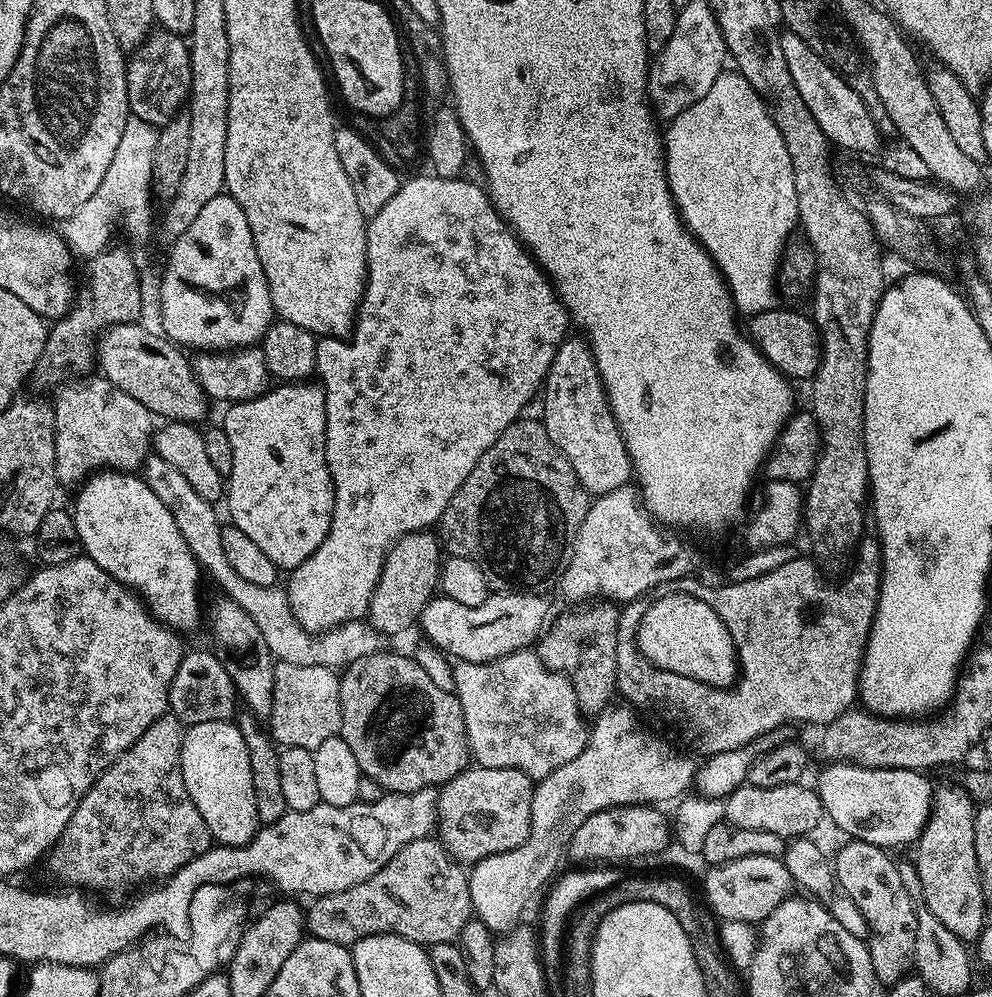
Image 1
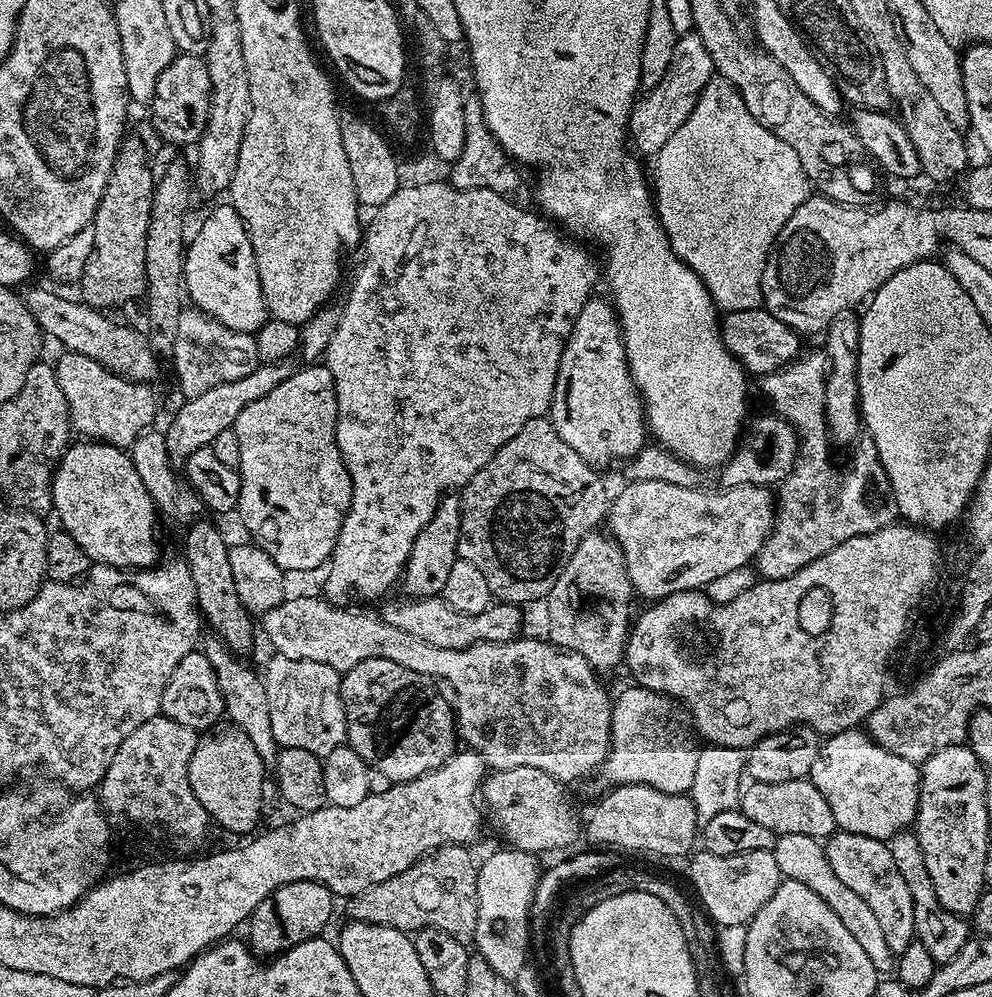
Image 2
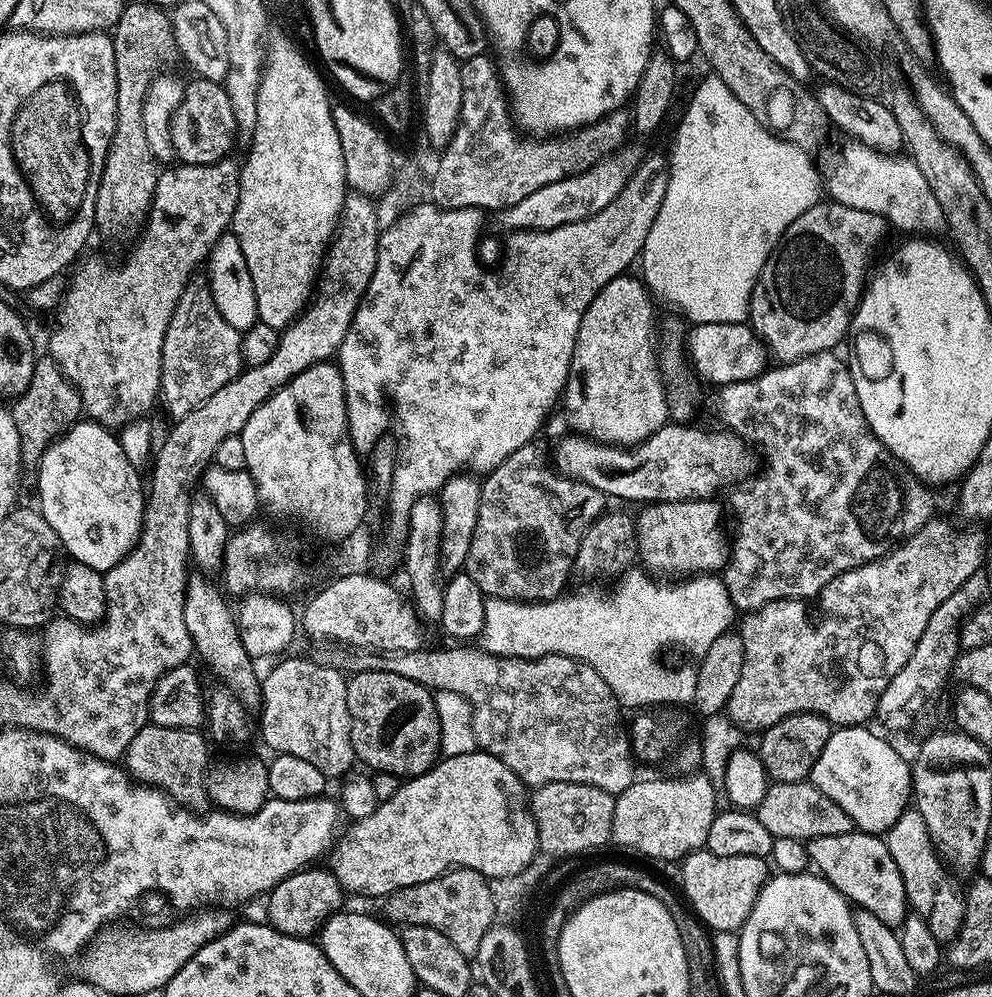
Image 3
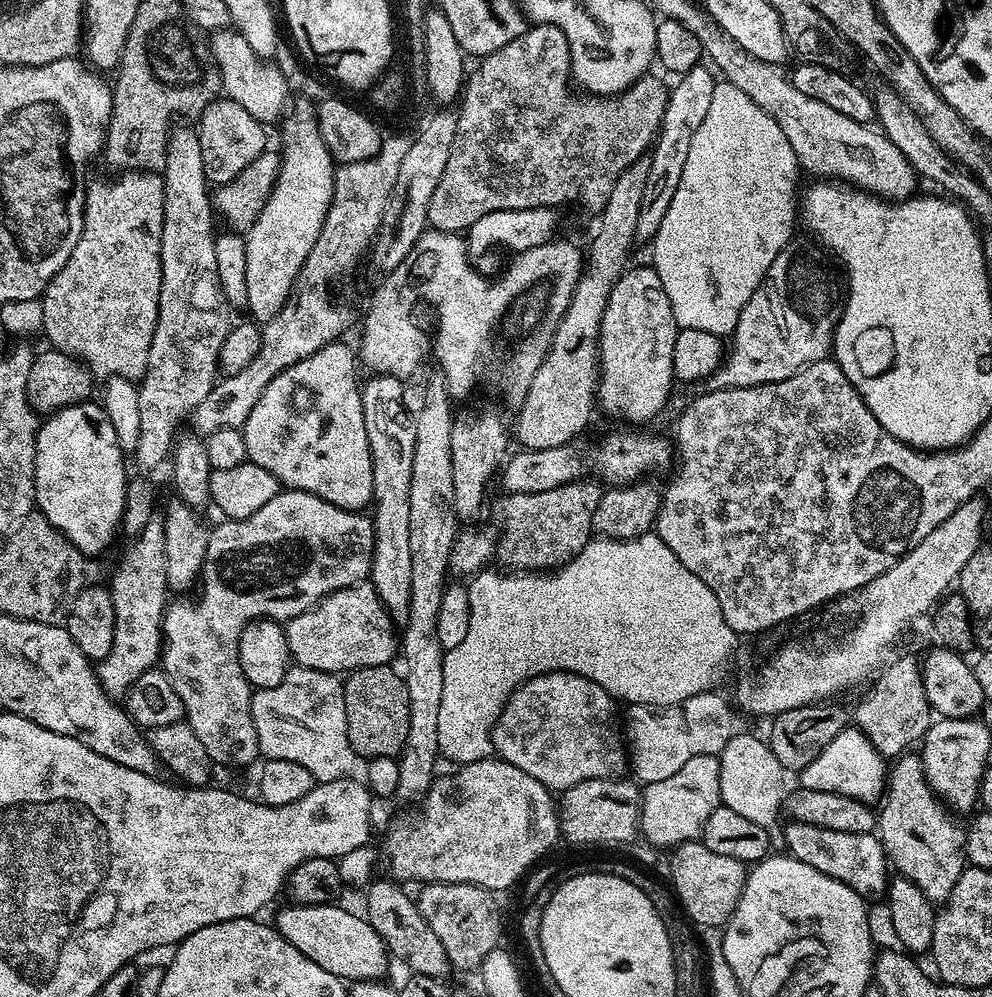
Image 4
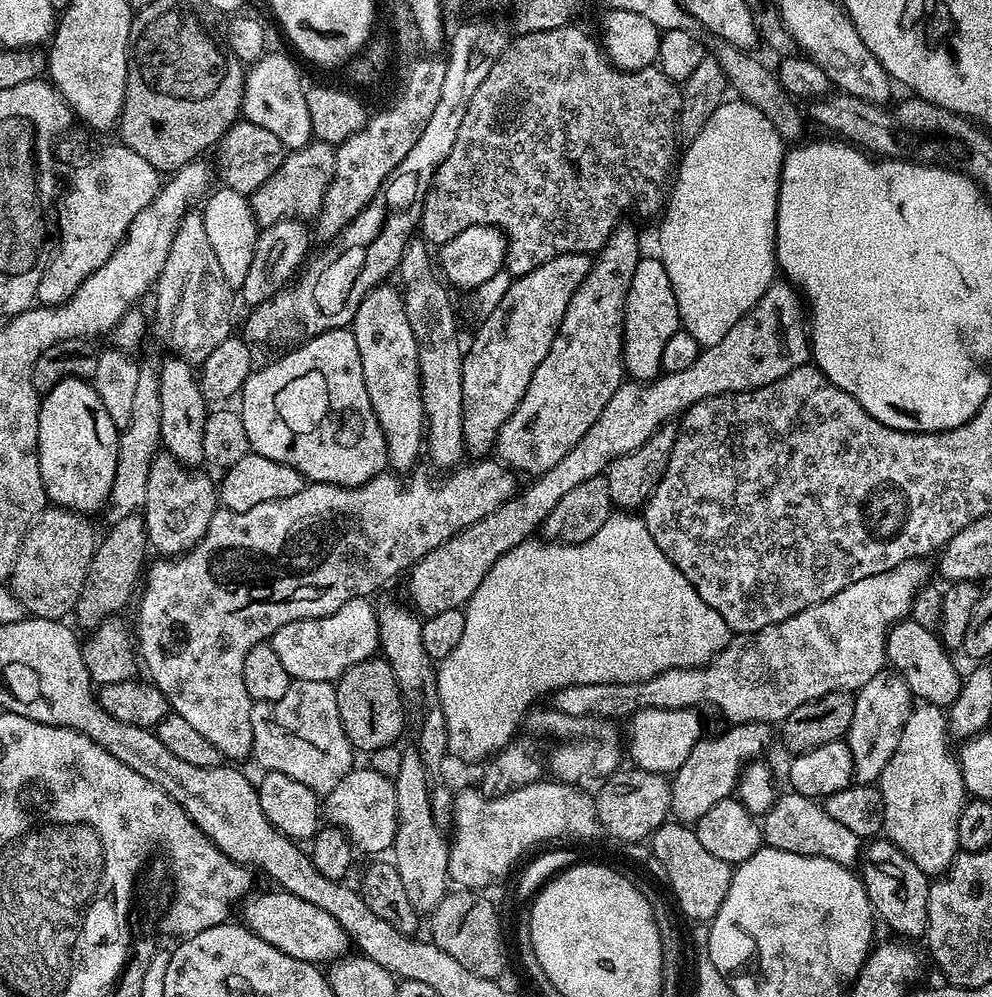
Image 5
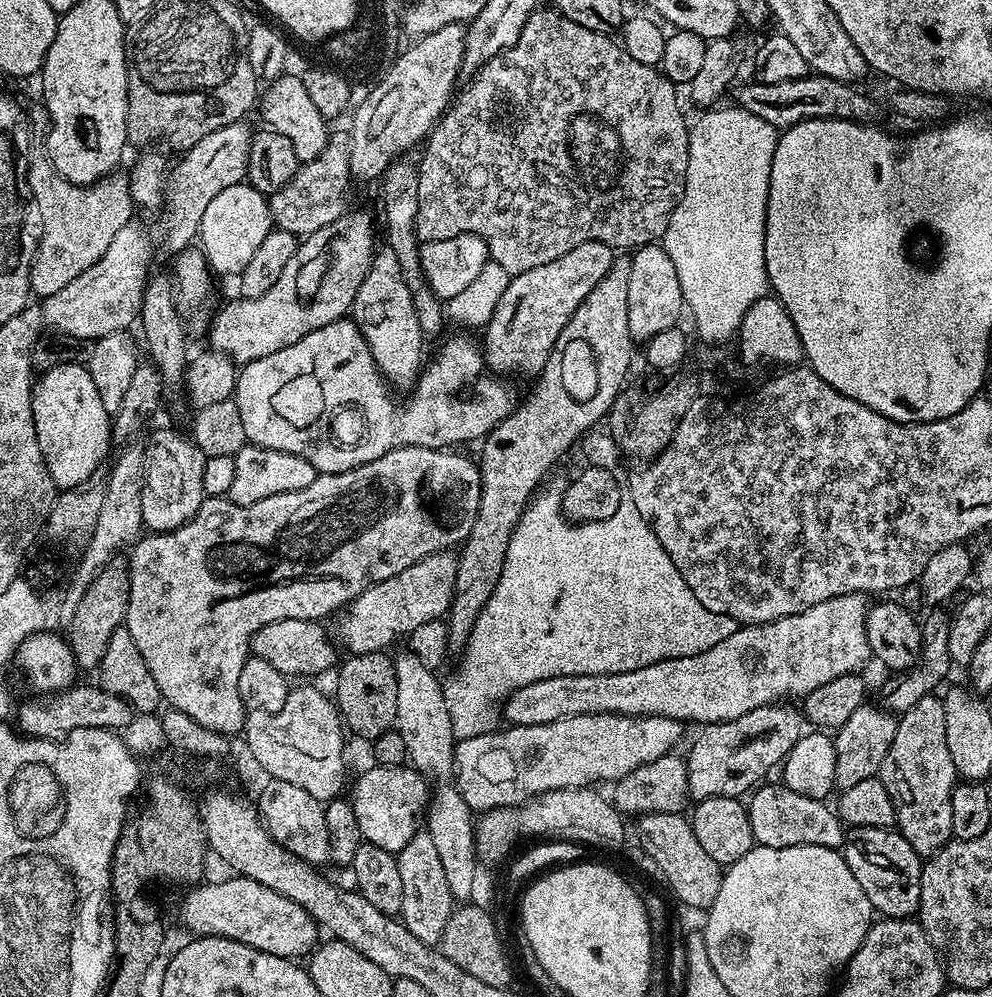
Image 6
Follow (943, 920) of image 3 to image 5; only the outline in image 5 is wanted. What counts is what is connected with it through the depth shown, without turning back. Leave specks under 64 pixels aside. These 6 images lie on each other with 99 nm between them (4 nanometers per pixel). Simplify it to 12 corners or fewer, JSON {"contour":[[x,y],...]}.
{"contour":[[913,707],[878,781],[883,835],[936,878],[966,803],[945,709]]}

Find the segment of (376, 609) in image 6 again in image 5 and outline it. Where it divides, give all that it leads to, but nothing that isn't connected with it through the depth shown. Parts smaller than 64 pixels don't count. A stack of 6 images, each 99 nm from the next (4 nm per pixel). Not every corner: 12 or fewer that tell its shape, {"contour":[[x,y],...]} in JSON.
{"contour":[[773,282],[686,370],[621,382],[558,466],[412,565],[424,618],[463,609],[550,510],[699,400],[810,360]]}

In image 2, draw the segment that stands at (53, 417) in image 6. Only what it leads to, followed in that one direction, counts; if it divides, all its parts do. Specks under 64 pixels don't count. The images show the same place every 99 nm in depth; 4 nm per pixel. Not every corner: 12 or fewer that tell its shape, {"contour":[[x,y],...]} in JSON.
{"contour":[[79,442],[52,478],[89,561],[153,567],[156,503],[131,455]]}

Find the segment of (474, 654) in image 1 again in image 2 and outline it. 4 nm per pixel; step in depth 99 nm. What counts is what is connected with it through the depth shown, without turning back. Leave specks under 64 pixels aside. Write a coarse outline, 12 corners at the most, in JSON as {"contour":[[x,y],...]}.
{"contour":[[440,596],[386,605],[382,619],[446,650],[503,644],[521,609],[466,616]]}

